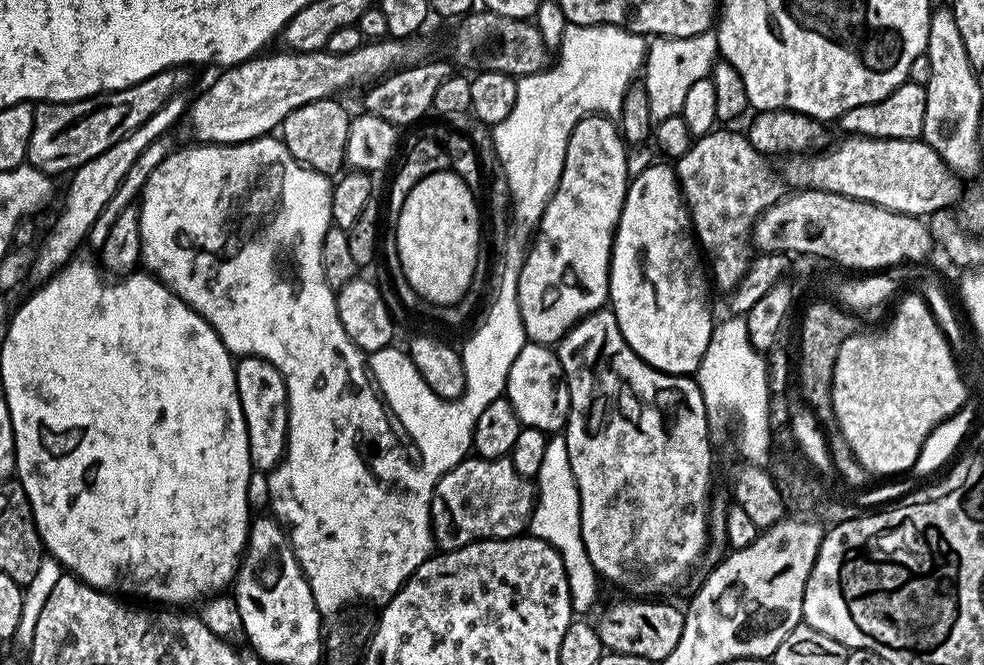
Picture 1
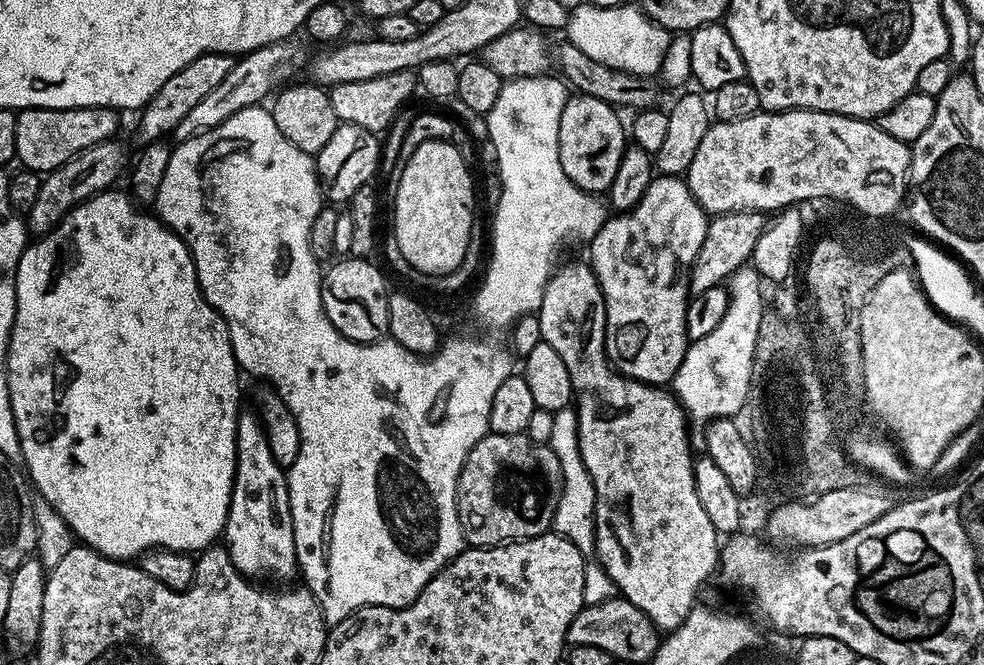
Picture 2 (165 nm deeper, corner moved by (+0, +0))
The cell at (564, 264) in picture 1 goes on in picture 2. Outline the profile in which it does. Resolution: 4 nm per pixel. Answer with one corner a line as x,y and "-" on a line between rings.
569,95
566,106
562,110
562,118
558,126
558,158
562,162
562,170
574,186
578,186
584,192
593,194
607,193
608,187
614,182
614,174
618,174
618,162
622,158
626,147
626,128
620,125
621,113
615,107
598,98

